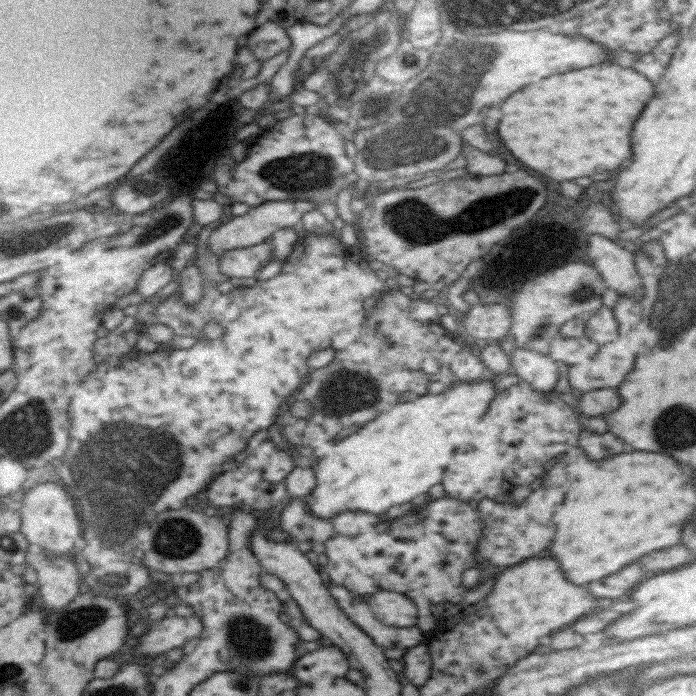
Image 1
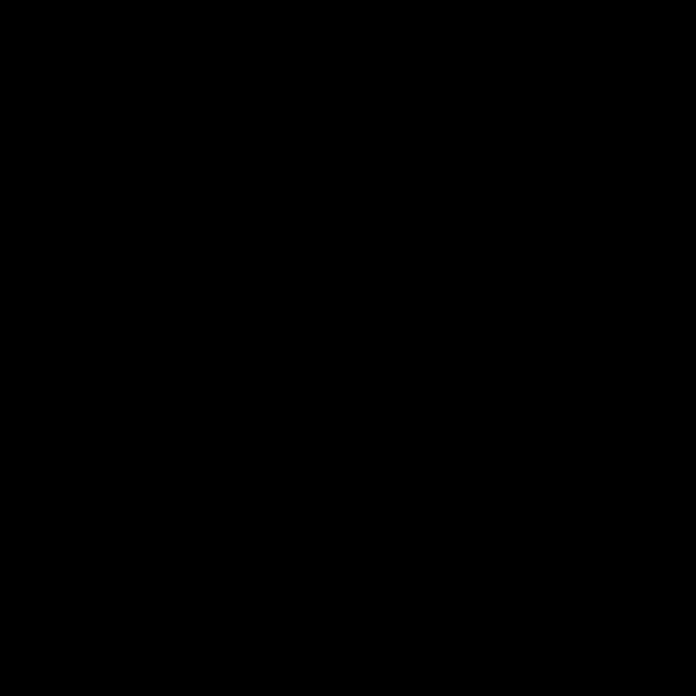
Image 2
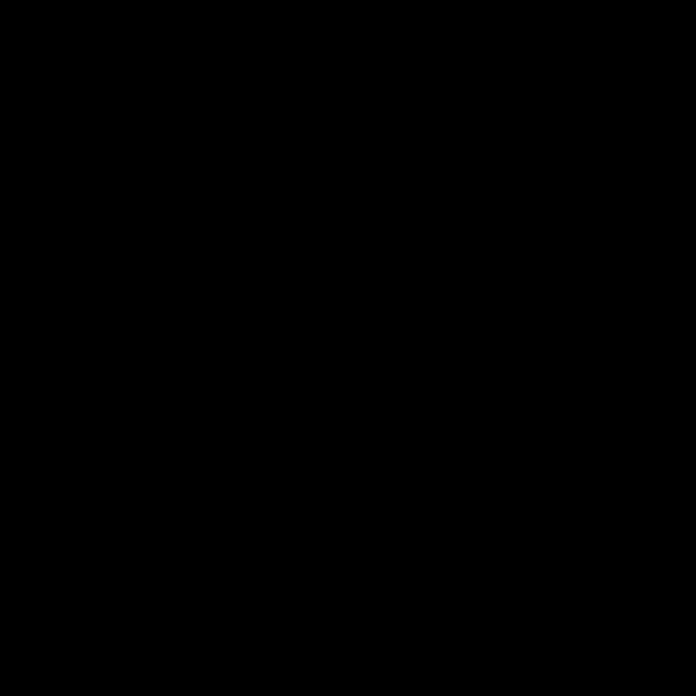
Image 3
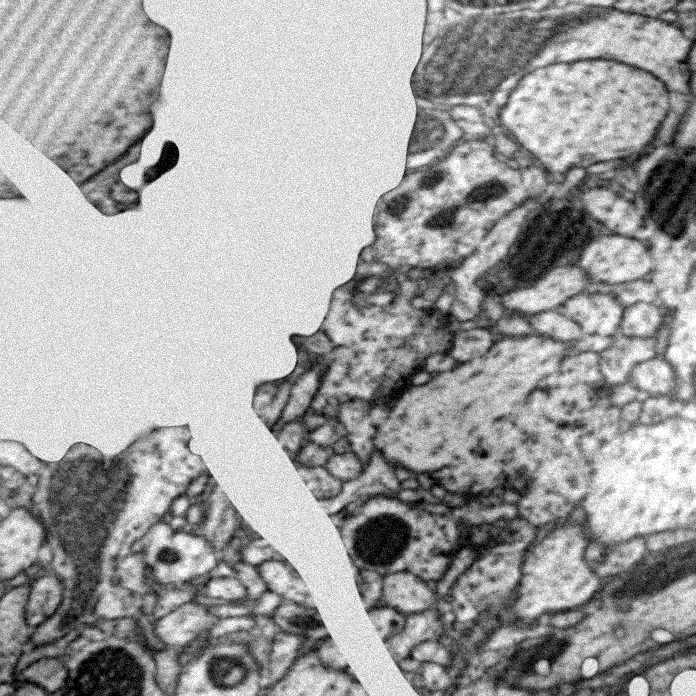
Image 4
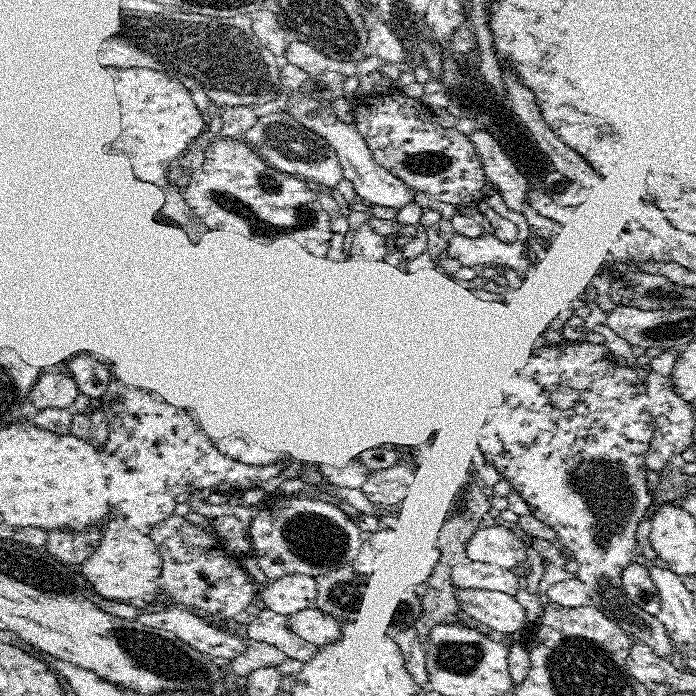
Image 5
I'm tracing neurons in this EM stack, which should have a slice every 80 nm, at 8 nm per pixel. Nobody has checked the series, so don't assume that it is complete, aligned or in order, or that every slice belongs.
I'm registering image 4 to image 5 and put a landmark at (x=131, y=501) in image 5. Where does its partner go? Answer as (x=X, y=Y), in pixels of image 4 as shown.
(x=566, y=497)

